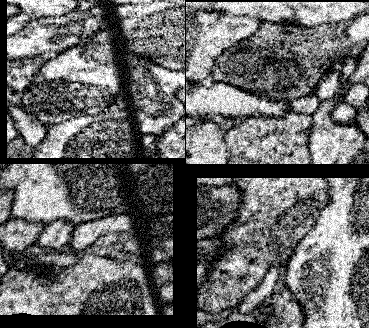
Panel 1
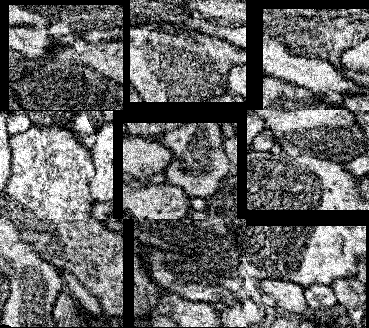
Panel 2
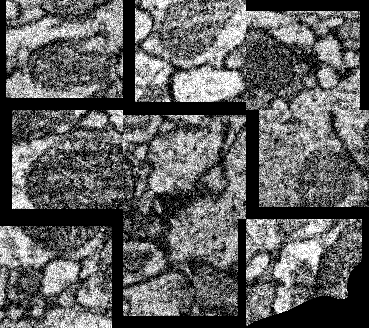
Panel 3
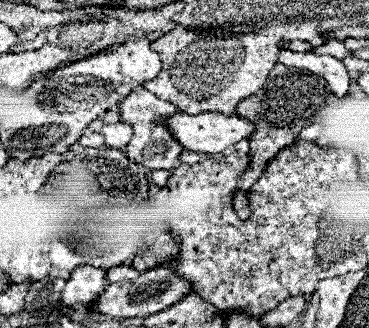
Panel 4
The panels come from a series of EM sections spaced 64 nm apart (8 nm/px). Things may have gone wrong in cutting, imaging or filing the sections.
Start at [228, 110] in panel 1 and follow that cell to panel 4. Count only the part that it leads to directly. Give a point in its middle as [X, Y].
[209, 132]

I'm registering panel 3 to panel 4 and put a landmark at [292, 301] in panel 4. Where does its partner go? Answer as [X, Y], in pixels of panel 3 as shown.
[260, 260]

